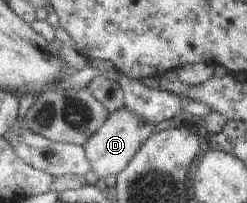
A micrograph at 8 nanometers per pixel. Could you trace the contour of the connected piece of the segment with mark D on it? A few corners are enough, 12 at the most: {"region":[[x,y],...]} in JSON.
{"region":[[127,109],[83,146],[101,180],[119,175],[152,137]]}

